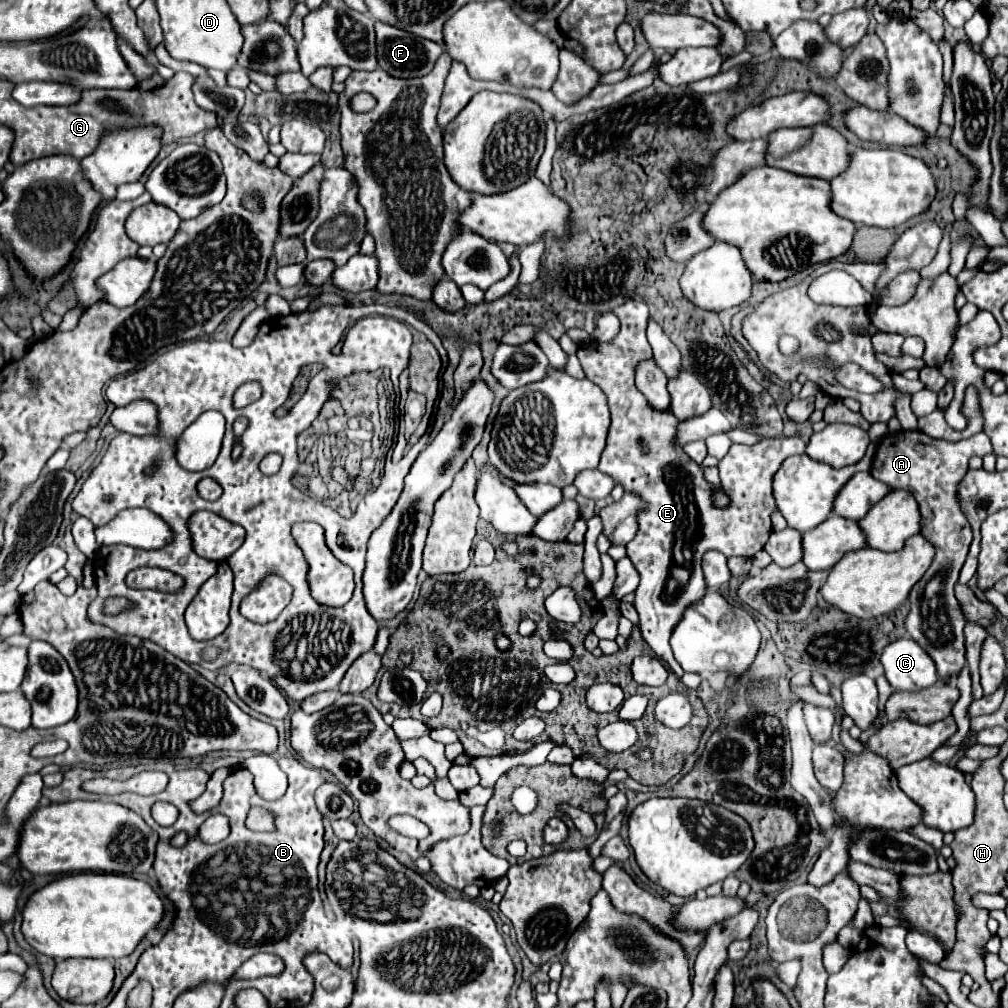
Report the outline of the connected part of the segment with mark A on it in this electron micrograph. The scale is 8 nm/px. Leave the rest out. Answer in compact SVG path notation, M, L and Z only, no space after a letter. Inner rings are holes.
M899 431L899 435L885 435L873 455L871 475L893 489L907 489L915 495L923 525L921 535L935 543L935 559L923 579L911 589L911 611L907 615L907 633L929 653L937 665L937 673L943 683L949 683L965 667L965 639L963 639L963 613L955 599L953 587L959 579L959 571L965 563L971 545L971 527L957 503L957 483L969 469L971 455L991 453L991 441L981 431L961 441L941 441L917 431Z

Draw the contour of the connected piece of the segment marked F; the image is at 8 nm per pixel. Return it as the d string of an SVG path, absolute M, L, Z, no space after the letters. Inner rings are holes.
M375 21L375 31L377 31L377 65L383 71L387 71L391 77L399 77L399 79L423 77L431 73L435 61L443 53L443 47L439 43L423 39L419 35L413 35L409 31L403 31L383 21Z

